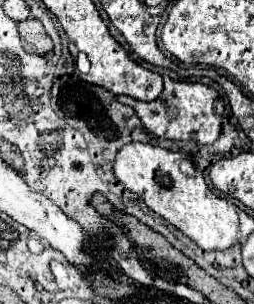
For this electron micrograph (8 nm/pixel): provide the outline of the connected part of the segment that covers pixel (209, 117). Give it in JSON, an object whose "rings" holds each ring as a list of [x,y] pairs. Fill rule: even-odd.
{"rings":[[[164,77],[164,91],[156,101],[140,103],[140,101],[132,101],[132,97],[118,97],[118,101],[132,107],[138,119],[142,121],[142,125],[160,139],[196,141],[202,145],[210,145],[222,133],[224,103],[218,91],[202,83],[184,83],[184,81],[174,81],[170,77]]]}

